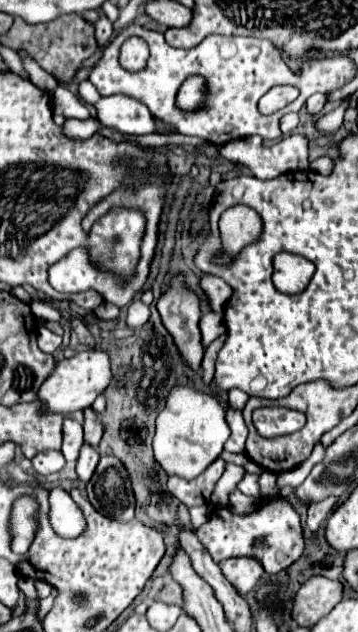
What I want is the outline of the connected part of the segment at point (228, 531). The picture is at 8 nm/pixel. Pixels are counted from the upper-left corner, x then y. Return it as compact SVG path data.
M286 498L264 500L250 516L232 514L230 508L216 508L210 520L196 530L196 536L216 562L228 560L232 556L254 556L262 562L268 574L282 572L292 562L296 562L304 550L300 516Z

